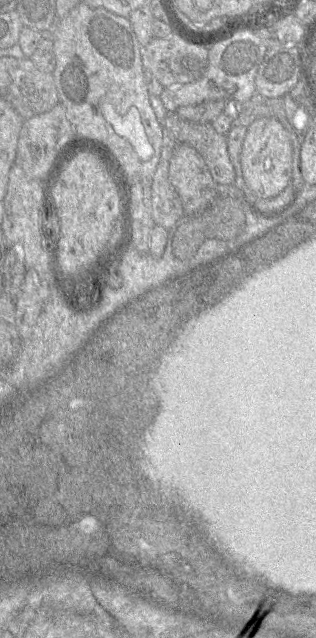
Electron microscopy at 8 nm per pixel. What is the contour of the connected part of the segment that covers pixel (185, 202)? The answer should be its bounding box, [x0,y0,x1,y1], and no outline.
[168,144,216,215]

